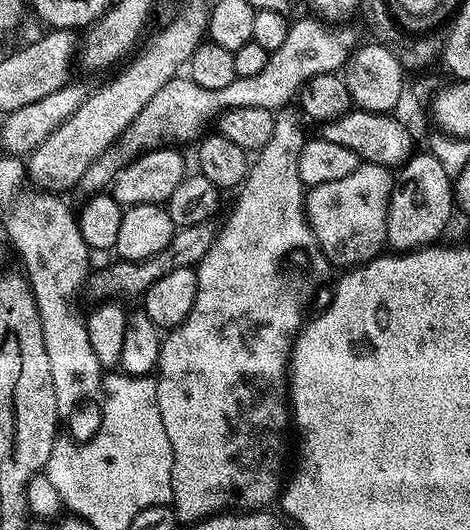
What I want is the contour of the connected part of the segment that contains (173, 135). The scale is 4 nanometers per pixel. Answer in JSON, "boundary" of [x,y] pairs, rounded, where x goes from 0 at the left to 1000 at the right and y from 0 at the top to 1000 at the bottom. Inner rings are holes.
{"boundary":[[[679,34],[638,36],[615,49],[609,79],[596,91],[574,98],[564,126],[540,145],[502,145],[472,168],[430,168],[404,145],[377,145],[353,153],[319,191],[311,206],[285,221],[285,228],[255,253],[234,281],[174,326],[166,347],[172,370],[194,372],[228,362],[251,332],[253,323],[274,306],[296,298],[304,287],[355,279],[360,274],[385,274],[423,264],[436,253],[443,230],[466,226],[489,206],[566,206],[581,213],[598,202],[615,200],[632,185],[634,174],[660,145],[677,138],[721,136],[740,117],[745,87],[732,66],[713,66],[696,58]]]}

